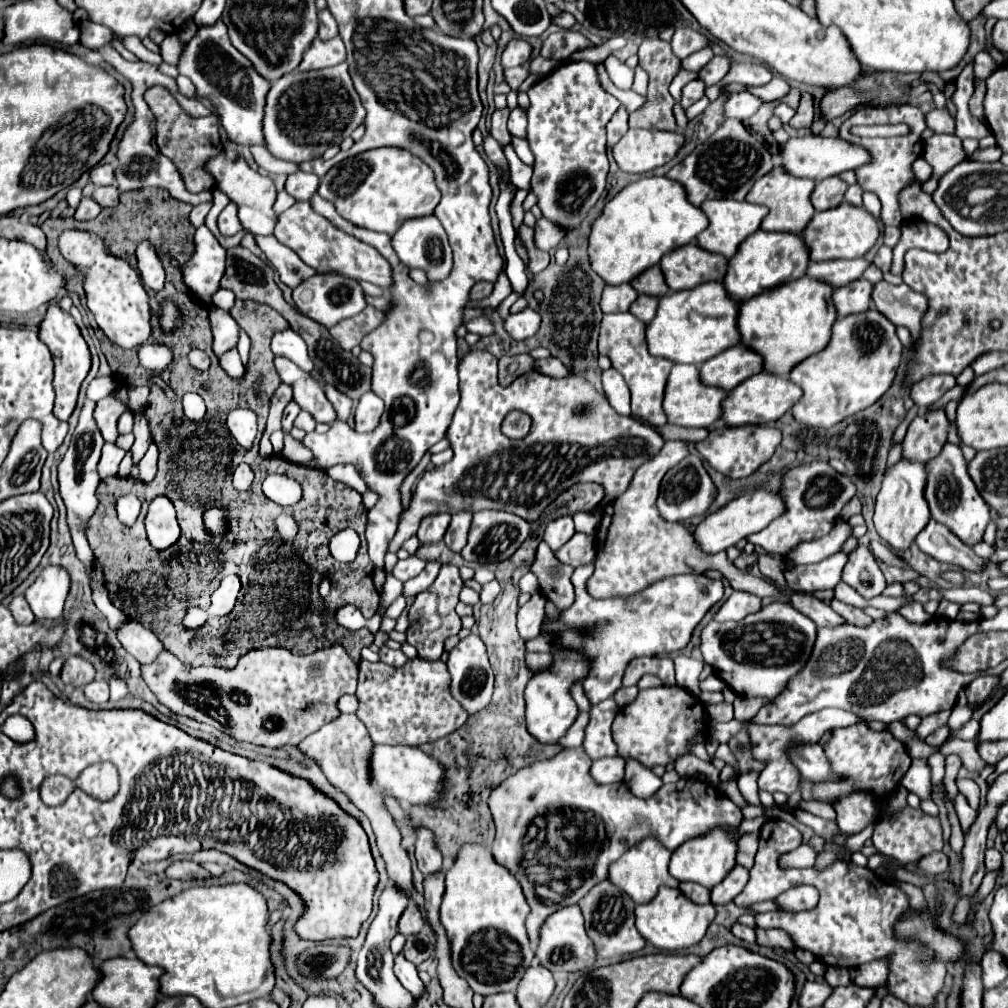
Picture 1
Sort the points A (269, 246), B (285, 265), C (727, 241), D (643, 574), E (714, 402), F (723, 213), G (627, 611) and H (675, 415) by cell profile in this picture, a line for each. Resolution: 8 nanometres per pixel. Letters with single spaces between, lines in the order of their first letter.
A B
C F
D
E H
G

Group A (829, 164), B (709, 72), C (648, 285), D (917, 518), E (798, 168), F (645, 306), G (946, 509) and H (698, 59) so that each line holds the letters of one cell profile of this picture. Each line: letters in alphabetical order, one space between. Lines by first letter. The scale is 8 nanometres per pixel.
A E
B
C
D
F
G
H

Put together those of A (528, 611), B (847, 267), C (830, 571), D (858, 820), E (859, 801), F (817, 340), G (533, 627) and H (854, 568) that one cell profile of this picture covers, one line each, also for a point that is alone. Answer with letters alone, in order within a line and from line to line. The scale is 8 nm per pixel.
A G
B
C
D E
F
H

